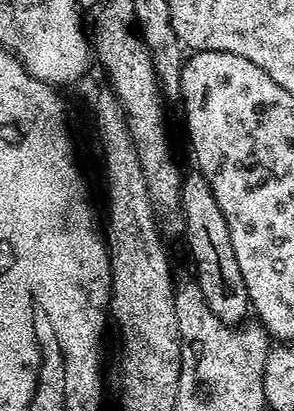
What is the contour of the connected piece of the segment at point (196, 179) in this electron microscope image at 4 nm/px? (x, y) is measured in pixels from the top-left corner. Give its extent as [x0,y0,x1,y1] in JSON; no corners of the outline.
[180,169,250,324]

